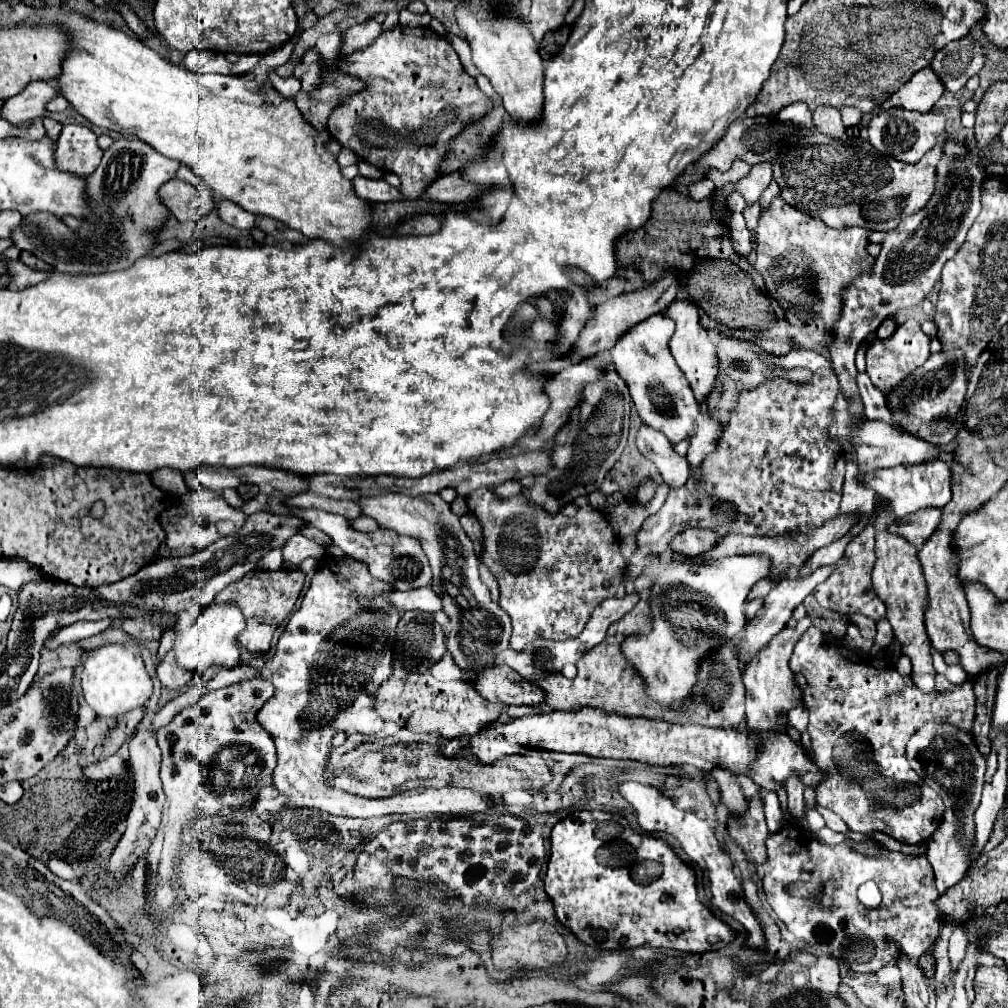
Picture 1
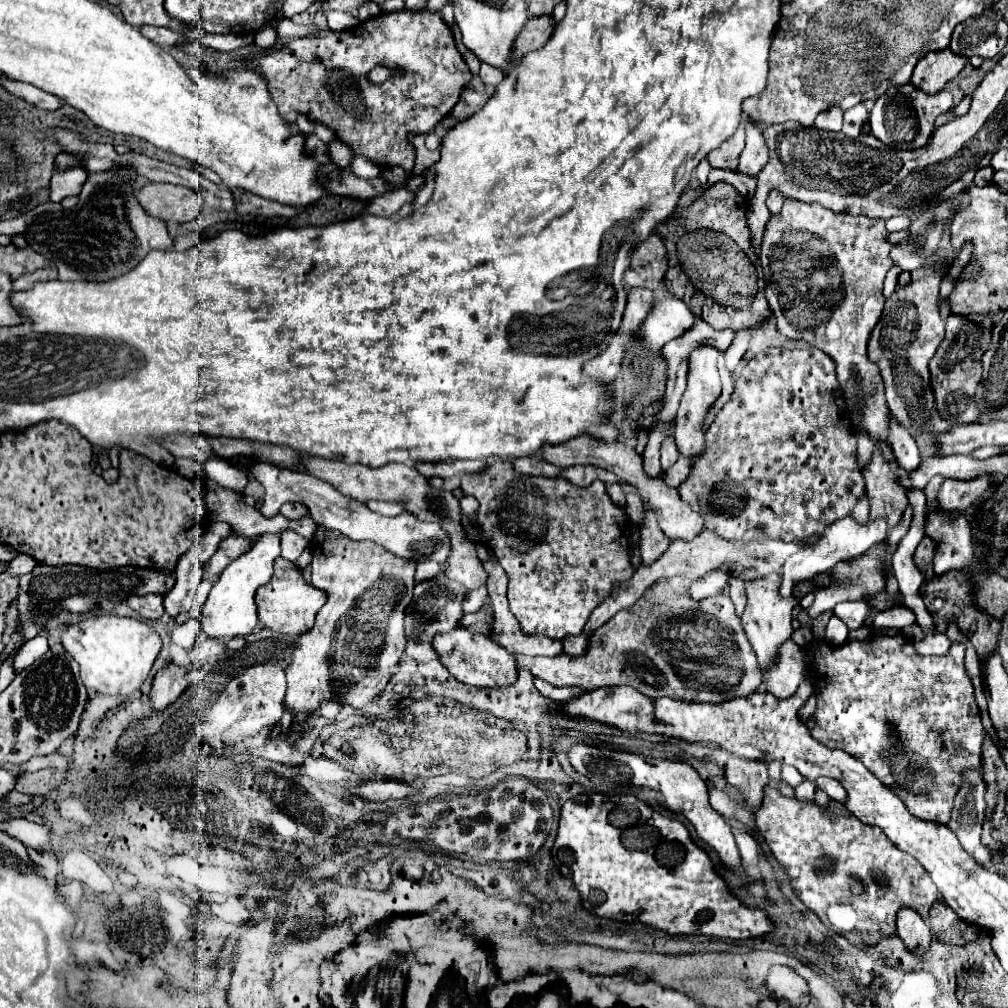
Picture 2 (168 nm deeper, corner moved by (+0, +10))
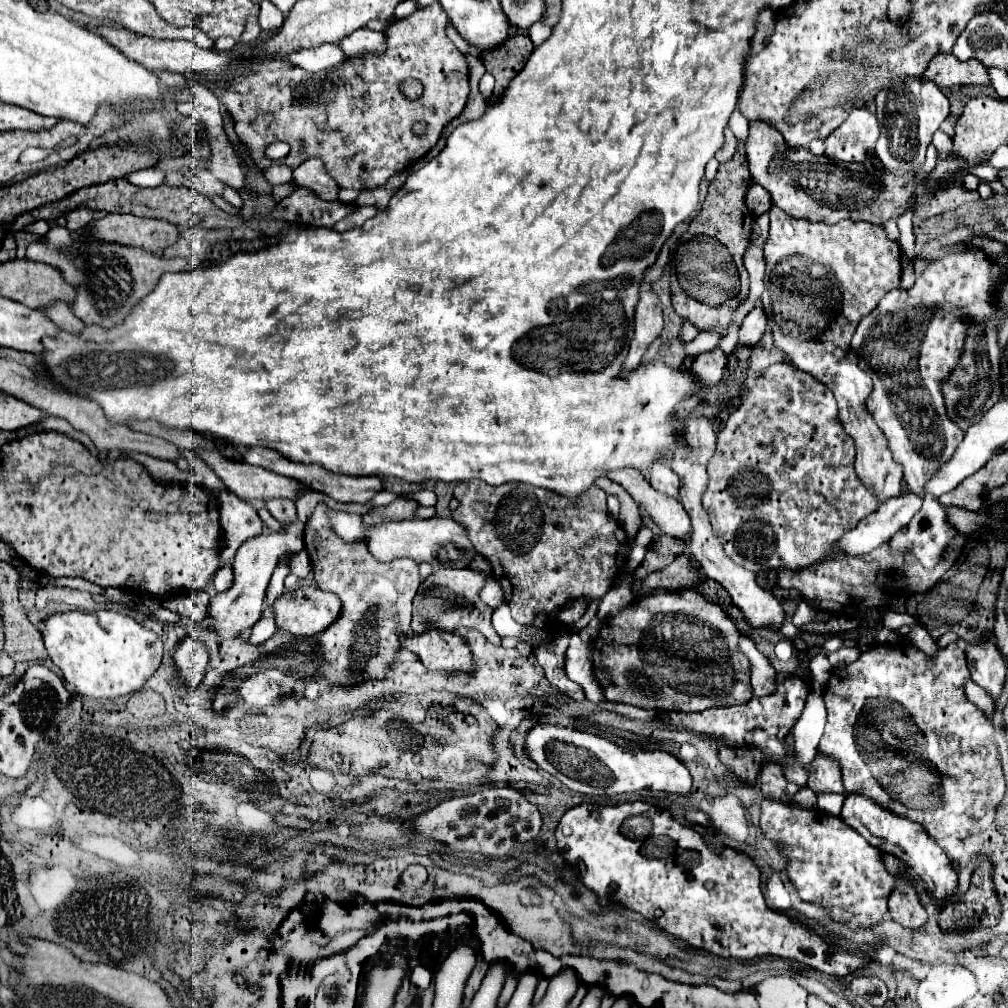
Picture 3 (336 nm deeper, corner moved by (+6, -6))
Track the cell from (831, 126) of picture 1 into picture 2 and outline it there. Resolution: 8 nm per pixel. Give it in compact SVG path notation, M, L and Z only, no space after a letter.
M831 106L829 110L823 110L823 112L815 118L813 126L819 128L819 130L837 132L837 130L841 130L841 122L843 122L843 110L841 110L839 106Z

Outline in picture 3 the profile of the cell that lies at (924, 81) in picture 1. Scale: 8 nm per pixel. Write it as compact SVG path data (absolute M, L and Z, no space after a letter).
M945 52L933 56L933 60L925 70L925 78L945 88L959 86L959 84L991 86L989 68L985 68L979 60L961 62L953 54L945 54Z

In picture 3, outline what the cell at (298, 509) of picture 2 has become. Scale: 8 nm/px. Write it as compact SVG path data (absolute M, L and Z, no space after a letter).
M273 498L267 502L267 508L269 512L281 522L281 524L287 524L291 520L297 518L297 512L295 512L295 504L293 500L281 500L281 498Z

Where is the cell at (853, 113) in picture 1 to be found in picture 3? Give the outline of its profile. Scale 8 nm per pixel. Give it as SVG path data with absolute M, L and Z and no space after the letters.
M867 106L853 108L847 120L825 138L825 156L833 162L867 162L879 136L879 118Z

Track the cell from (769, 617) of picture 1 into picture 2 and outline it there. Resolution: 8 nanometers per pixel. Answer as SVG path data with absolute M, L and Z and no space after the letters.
M845 516L845 518L829 524L829 526L825 528L825 532L819 536L819 540L815 540L815 542L811 542L809 546L801 548L797 554L793 554L793 556L785 562L783 574L781 574L779 594L781 594L783 598L787 598L787 596L793 594L793 590L795 590L797 584L801 584L801 582L805 582L805 580L813 580L813 578L819 576L819 574L825 574L831 566L835 566L835 564L841 562L841 560L849 560L849 558L855 558L855 556L863 554L863 552L865 552L867 548L871 548L873 544L883 542L883 540L887 538L887 530L889 530L889 528L887 528L887 522L885 522L883 518L881 518L881 520L875 520L875 522L869 520L867 526L857 524L851 516Z

